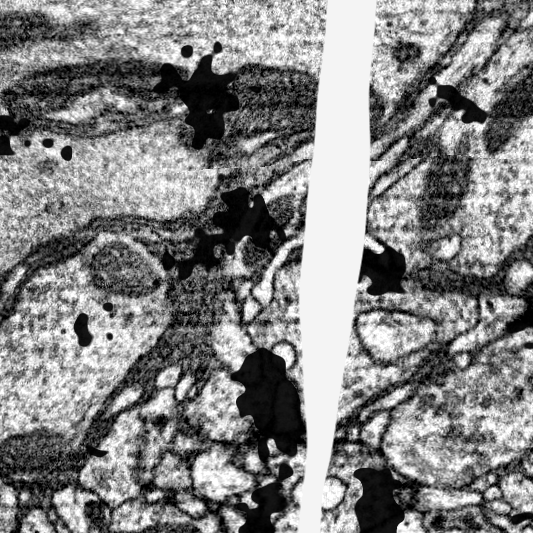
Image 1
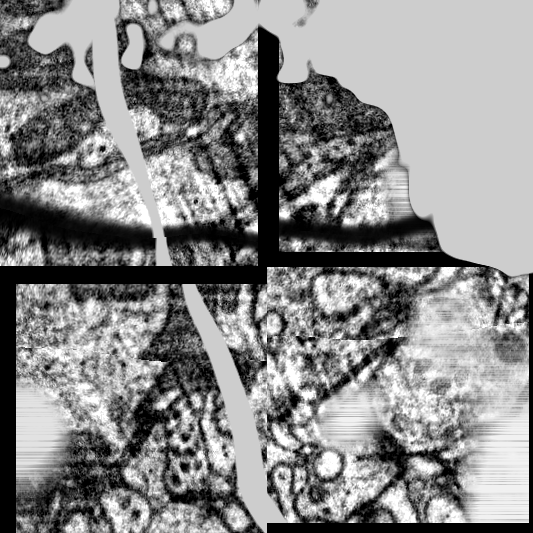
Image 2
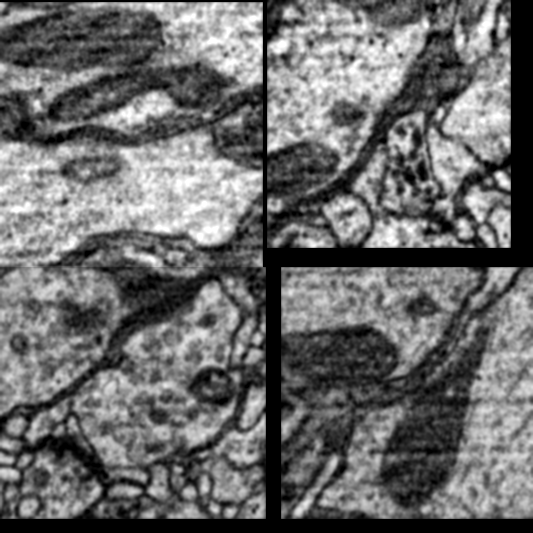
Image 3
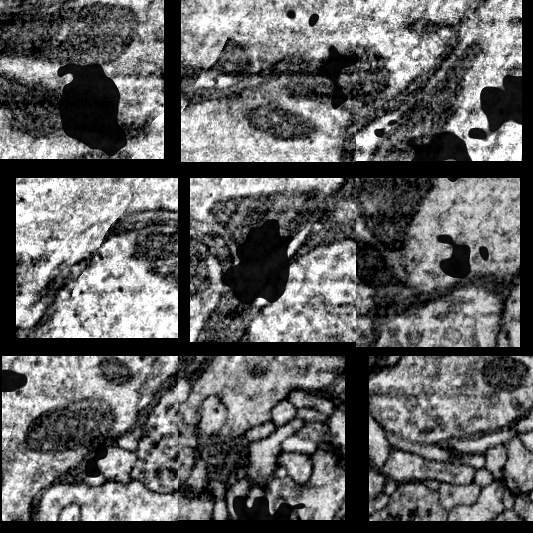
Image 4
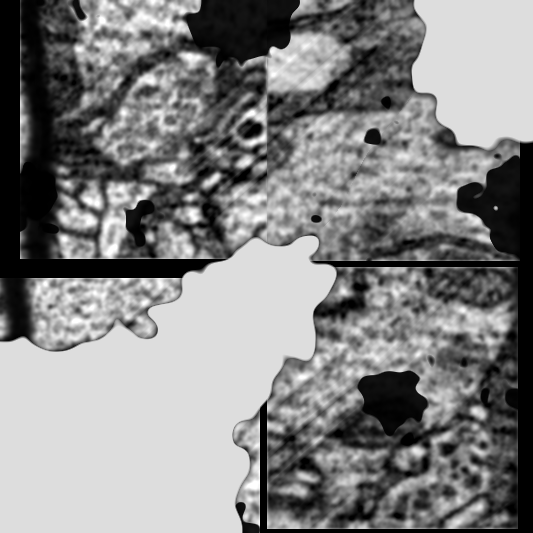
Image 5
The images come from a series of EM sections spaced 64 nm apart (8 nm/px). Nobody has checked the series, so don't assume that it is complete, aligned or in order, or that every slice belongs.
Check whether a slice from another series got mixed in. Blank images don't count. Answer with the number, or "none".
none

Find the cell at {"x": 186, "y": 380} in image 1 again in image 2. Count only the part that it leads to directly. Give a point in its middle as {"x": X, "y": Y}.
{"x": 225, "y": 454}

